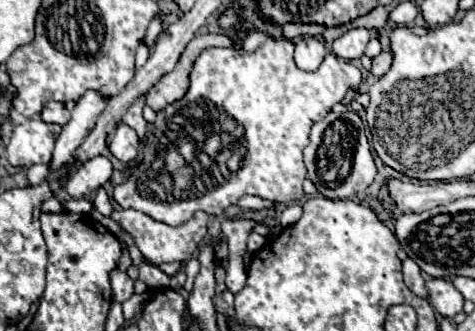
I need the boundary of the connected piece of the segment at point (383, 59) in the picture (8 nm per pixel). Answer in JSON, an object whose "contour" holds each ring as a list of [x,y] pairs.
{"contour":[[[379,53],[377,57],[373,57],[373,63],[371,63],[371,69],[369,69],[369,73],[373,75],[373,77],[383,77],[387,71],[389,71],[389,67],[391,67],[391,53]]]}

